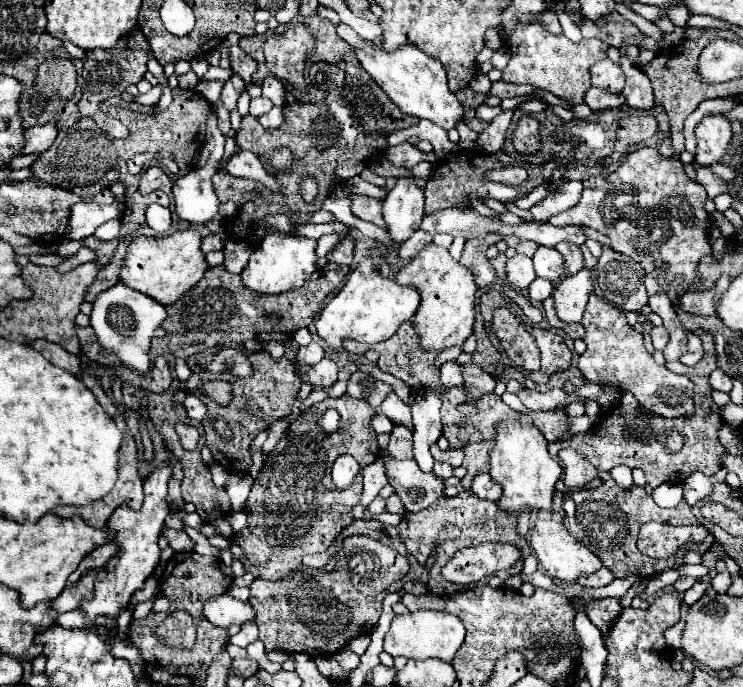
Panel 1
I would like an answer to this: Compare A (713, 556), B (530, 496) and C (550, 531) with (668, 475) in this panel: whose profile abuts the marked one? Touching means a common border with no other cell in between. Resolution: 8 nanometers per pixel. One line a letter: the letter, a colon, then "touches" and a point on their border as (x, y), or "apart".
A: apart
B: touches (549, 453)
C: apart

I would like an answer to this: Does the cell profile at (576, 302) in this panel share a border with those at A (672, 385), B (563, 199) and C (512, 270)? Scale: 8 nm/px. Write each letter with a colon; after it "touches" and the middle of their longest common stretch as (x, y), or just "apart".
A: touches (585, 307)
B: apart
C: apart

